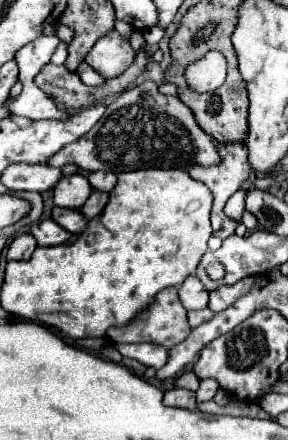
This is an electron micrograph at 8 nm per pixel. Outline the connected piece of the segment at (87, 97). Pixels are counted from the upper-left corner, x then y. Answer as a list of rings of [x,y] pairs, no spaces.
[[[141,48],[141,52],[137,52],[137,56],[135,56],[133,66],[131,66],[125,74],[121,74],[121,76],[117,76],[117,78],[113,78],[113,80],[107,80],[107,82],[101,84],[101,86],[87,86],[87,84],[83,84],[83,82],[79,80],[79,76],[77,76],[75,72],[69,72],[65,66],[47,64],[47,66],[35,76],[35,84],[37,84],[55,104],[63,104],[67,110],[71,110],[71,108],[81,108],[81,106],[87,106],[87,104],[101,102],[105,96],[115,96],[115,94],[123,92],[123,90],[129,86],[129,82],[133,82],[139,74],[143,74],[147,62],[149,62],[149,56],[147,56],[145,48]]]

